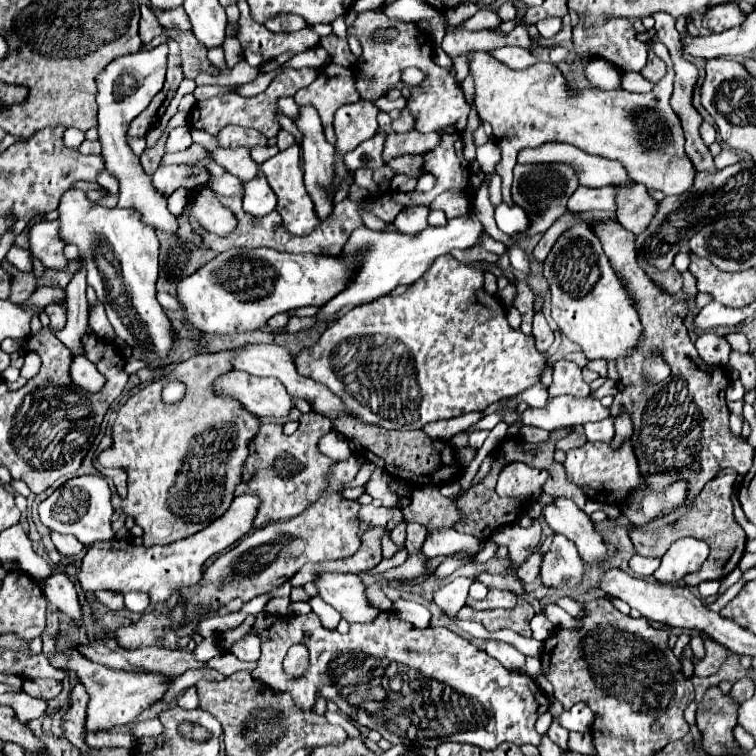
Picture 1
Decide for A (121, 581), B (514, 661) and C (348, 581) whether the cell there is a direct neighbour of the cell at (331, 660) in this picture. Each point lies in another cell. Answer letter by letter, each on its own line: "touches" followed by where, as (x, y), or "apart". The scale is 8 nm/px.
A: apart
B: touches (502, 663)
C: touches (366, 623)

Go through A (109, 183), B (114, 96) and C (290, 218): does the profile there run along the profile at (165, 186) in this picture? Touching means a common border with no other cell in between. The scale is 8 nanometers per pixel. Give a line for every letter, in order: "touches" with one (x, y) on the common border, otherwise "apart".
A: apart
B: touches (156, 189)
C: apart

